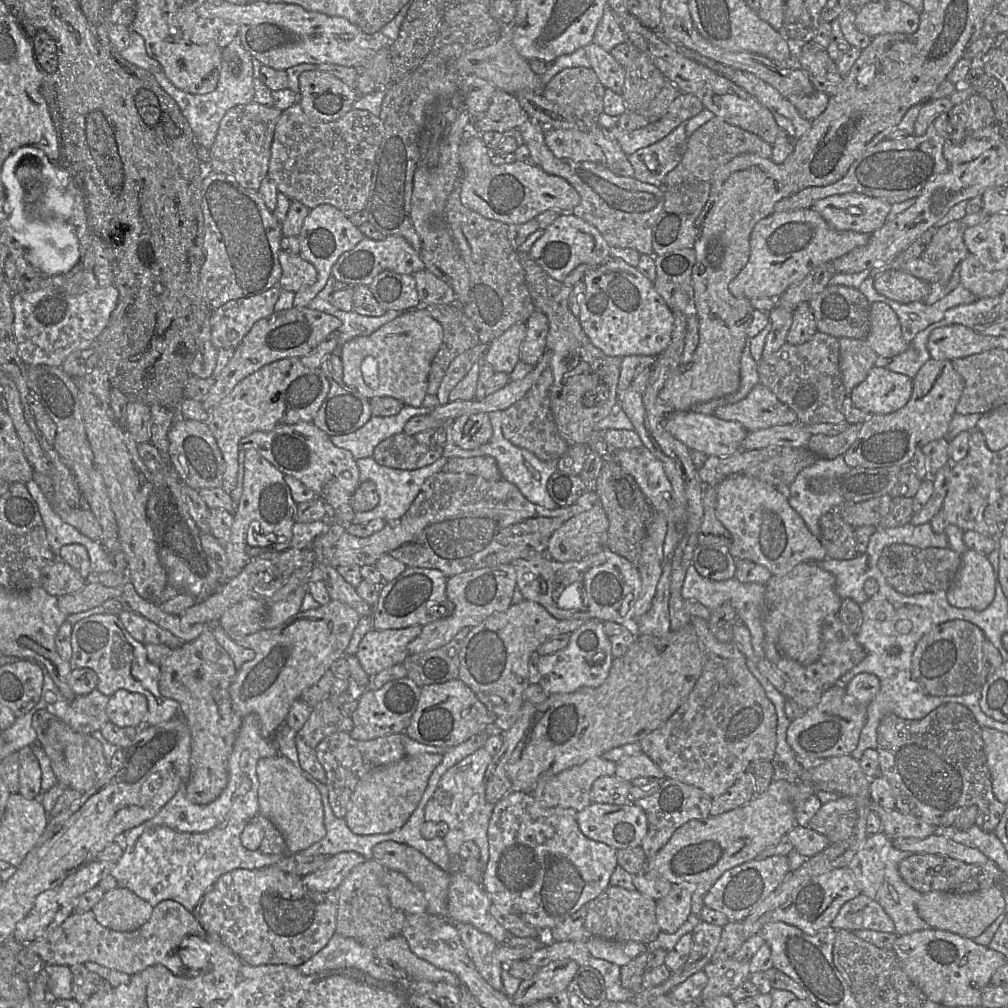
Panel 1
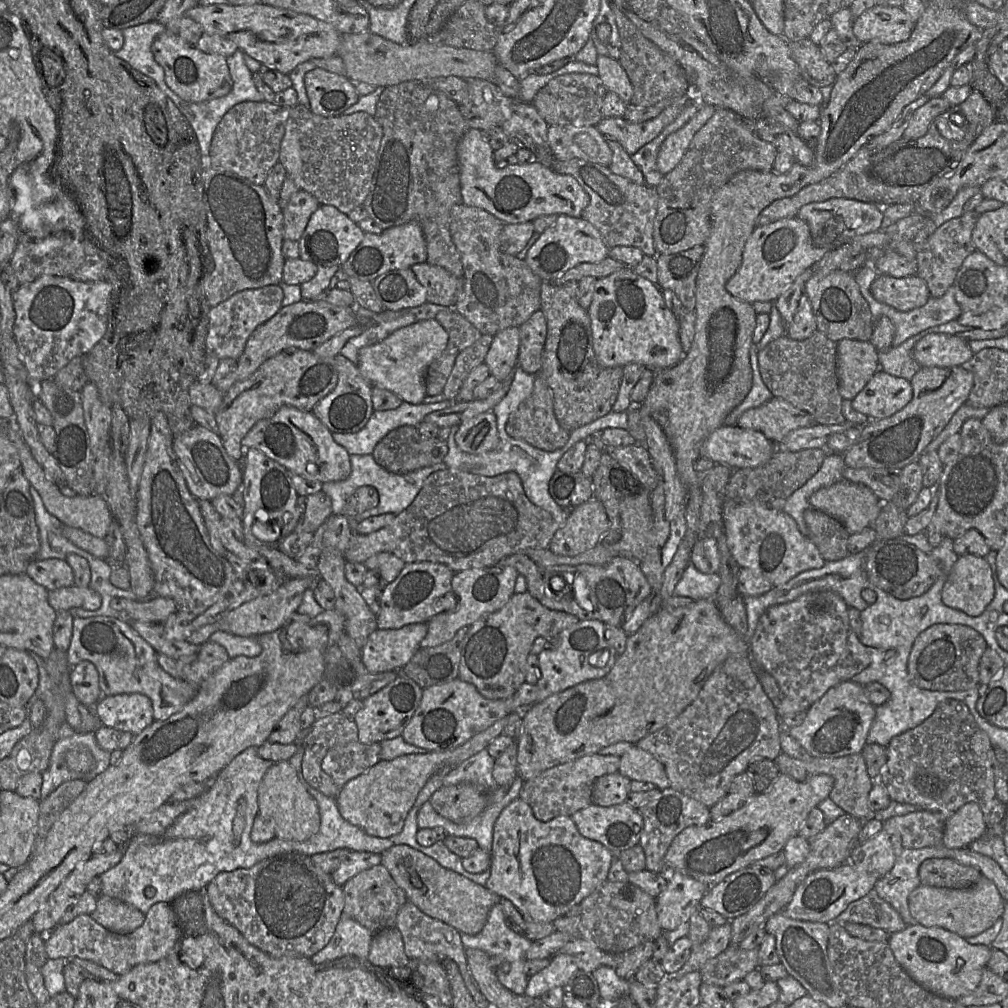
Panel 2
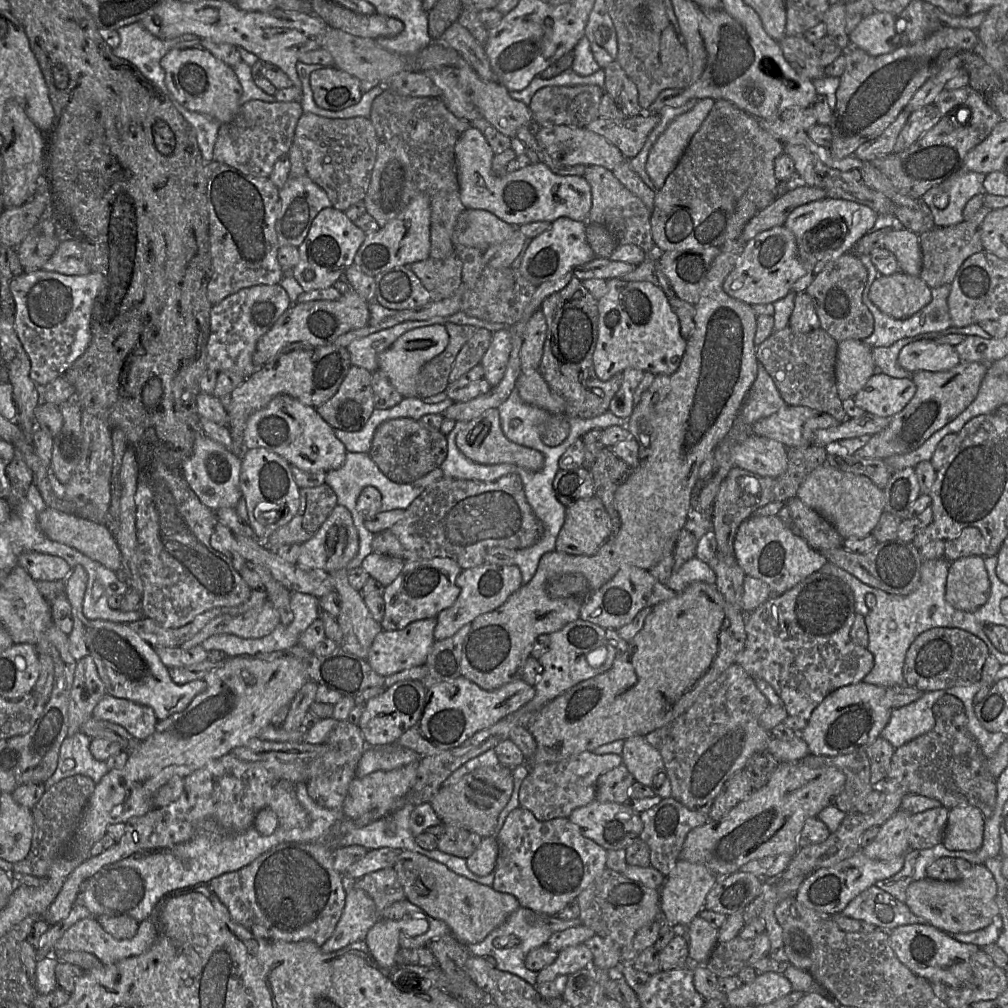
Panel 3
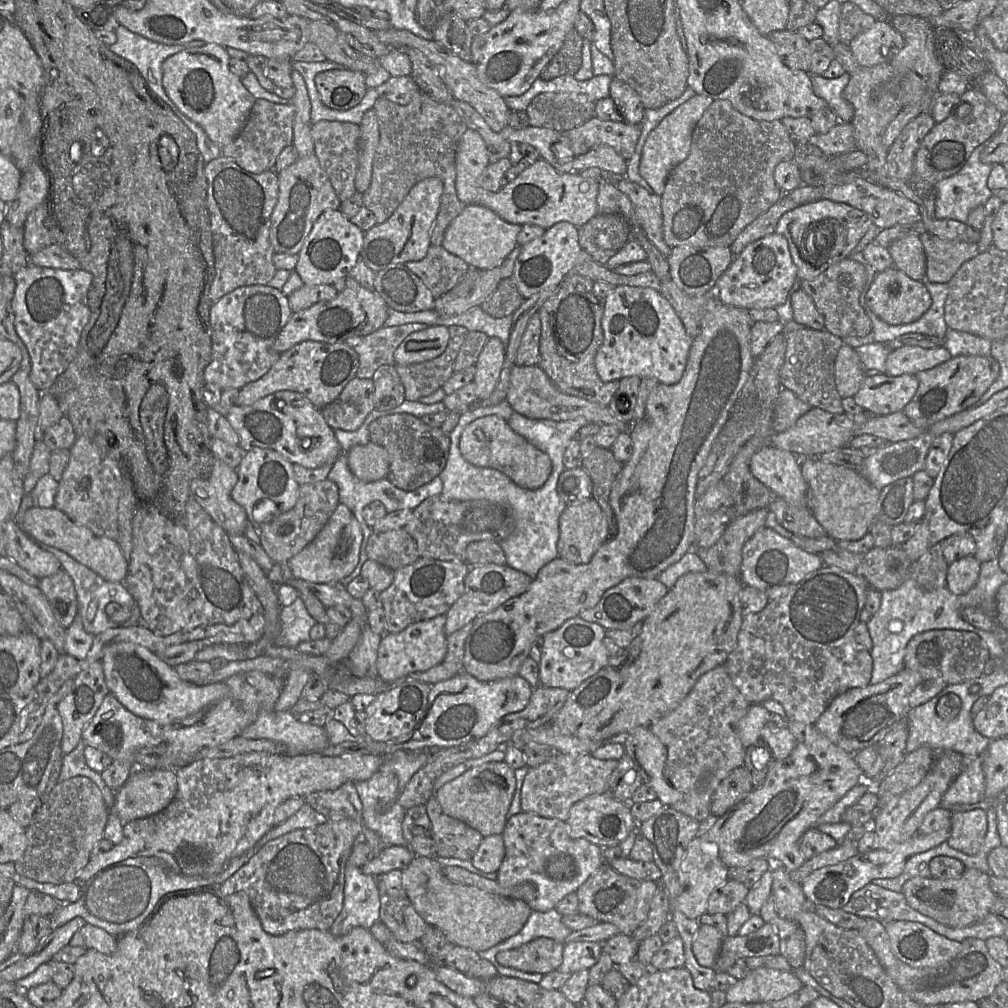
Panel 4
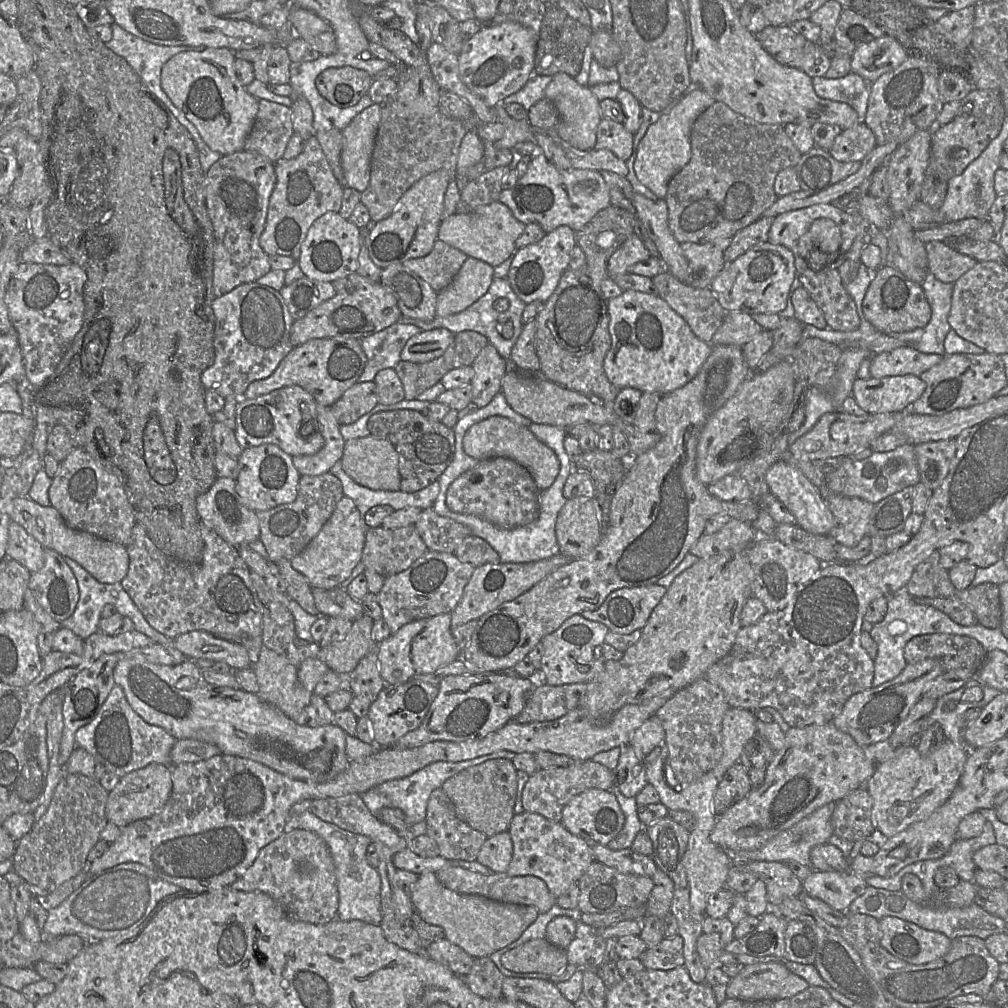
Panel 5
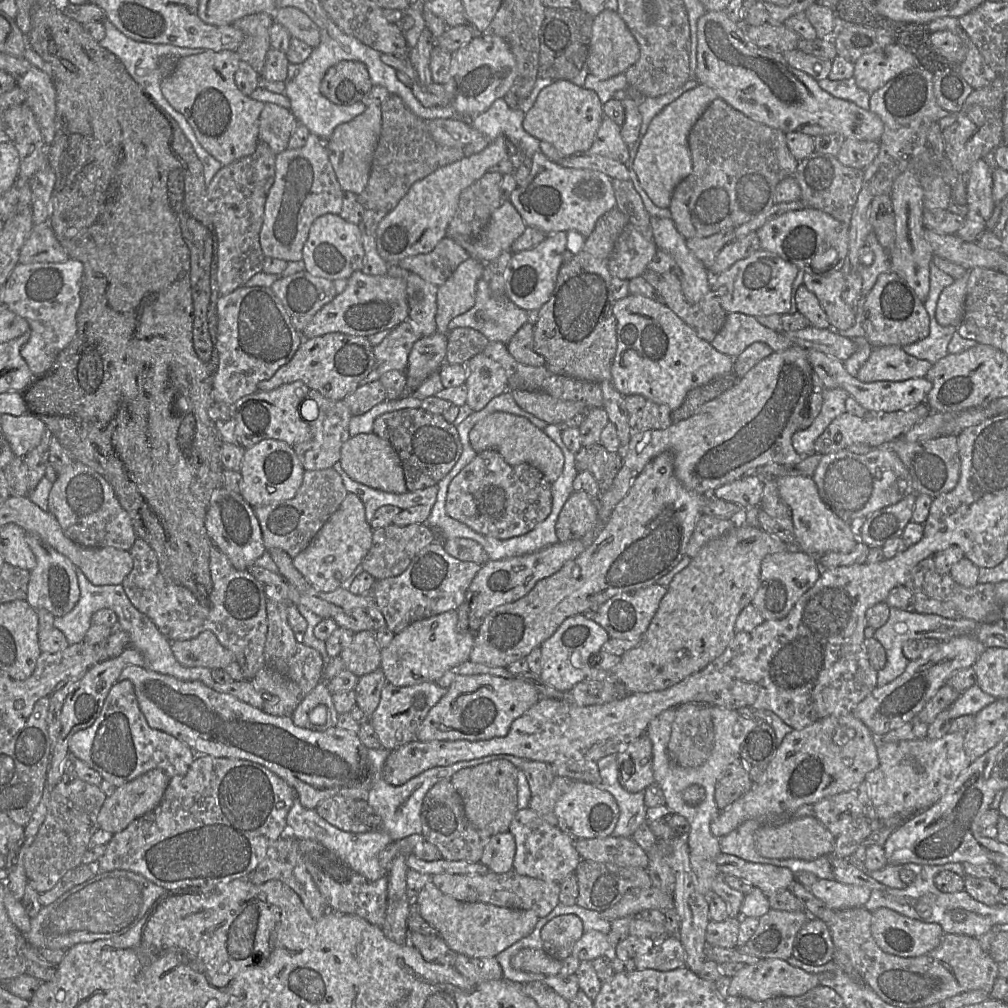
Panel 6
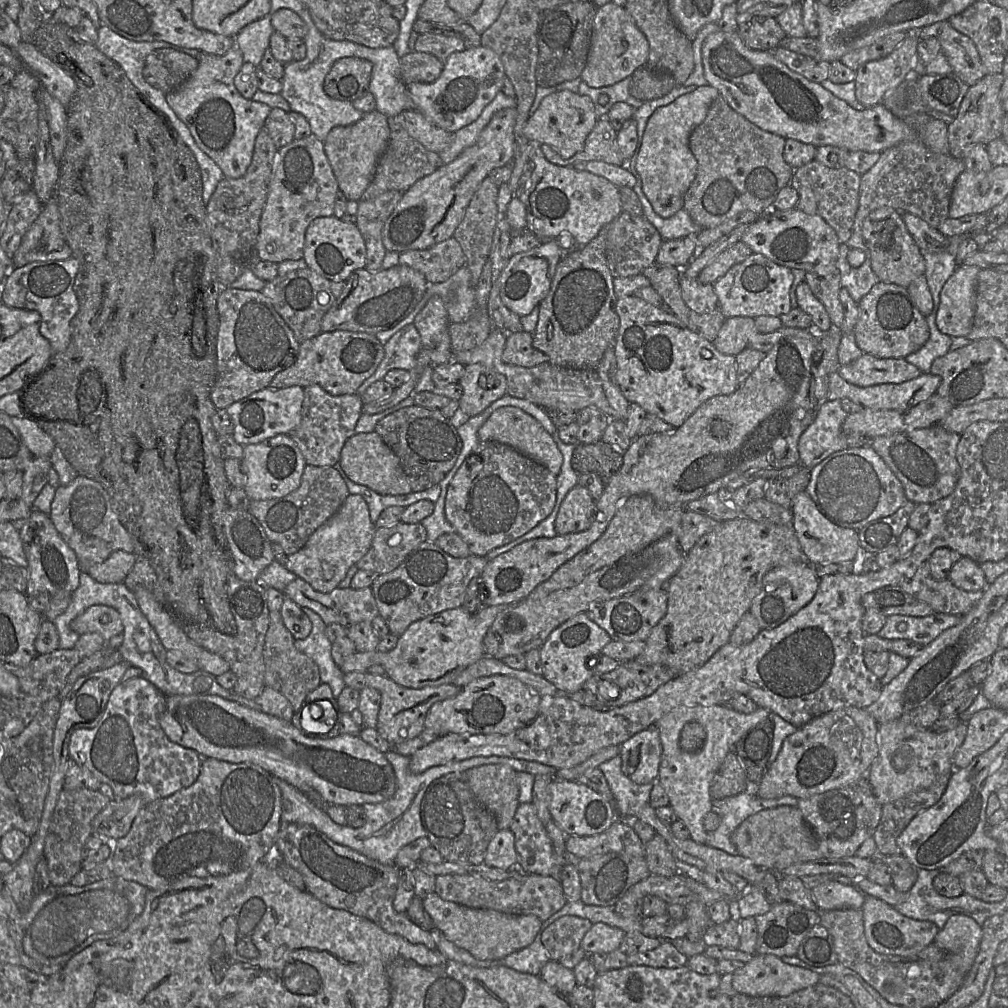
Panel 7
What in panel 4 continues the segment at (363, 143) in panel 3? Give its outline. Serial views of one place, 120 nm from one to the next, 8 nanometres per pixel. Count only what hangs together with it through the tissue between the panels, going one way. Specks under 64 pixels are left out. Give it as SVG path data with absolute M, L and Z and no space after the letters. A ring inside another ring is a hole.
M319 121L311 126L314 154L327 174L337 196L344 202L354 195L355 177L359 162L360 127L351 122Z

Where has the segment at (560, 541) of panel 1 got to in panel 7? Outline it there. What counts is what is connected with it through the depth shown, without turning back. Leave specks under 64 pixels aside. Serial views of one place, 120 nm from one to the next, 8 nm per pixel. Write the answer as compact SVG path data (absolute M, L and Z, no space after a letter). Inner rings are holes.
M577 484L563 499L555 520L558 535L582 532L594 519L596 499L587 488Z

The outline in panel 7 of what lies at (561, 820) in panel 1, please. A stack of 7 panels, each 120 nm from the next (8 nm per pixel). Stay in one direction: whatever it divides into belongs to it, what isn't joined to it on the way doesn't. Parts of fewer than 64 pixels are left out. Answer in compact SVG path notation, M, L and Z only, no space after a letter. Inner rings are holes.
M532 802L519 804L509 829L515 836L518 869L523 873L559 879L564 865L573 860L567 851L566 855L556 853Z

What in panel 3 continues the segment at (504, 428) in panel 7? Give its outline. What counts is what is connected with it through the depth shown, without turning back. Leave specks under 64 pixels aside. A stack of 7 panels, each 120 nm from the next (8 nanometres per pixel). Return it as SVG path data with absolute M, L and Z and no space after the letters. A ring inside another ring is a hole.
M488 409L469 421L458 433L456 445L466 458L478 464L509 463L531 472L538 472L544 467L544 456L541 452L513 443L505 437L501 429L498 409Z

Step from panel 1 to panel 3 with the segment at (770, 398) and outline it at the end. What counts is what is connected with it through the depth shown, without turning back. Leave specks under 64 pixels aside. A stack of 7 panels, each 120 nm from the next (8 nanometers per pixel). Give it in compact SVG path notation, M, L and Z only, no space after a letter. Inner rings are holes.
M785 405L776 413L751 425L757 436L782 443L787 448L812 444L814 432L839 425L841 422L827 413L806 407Z

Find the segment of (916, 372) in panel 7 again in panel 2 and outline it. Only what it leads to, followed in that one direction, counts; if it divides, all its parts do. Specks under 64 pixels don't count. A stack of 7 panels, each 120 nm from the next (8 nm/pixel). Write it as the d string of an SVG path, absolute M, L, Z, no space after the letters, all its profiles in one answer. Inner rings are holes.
M929 333L913 349L913 357L922 367L961 366L973 355L968 341L945 333Z

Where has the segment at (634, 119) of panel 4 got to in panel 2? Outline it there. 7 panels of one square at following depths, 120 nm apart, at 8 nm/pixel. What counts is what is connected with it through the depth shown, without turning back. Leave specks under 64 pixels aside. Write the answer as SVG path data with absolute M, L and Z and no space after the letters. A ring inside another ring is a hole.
M598 55L595 65L598 68L598 76L607 91L614 92L629 104L633 96L633 87L619 61L610 56Z

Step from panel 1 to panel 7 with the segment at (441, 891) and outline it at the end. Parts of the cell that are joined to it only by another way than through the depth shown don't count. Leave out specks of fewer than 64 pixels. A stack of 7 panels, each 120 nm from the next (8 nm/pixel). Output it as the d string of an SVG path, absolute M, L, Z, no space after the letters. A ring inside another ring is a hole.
M436 892L423 899L423 906L434 923L434 931L439 931L457 947L479 960L500 960L529 946L542 924L535 915L513 915L492 909L470 908L444 900Z

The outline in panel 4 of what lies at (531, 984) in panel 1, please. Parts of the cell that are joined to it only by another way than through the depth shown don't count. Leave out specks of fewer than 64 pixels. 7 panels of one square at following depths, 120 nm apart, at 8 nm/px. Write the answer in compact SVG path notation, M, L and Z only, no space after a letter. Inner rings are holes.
M578 941L564 945L563 961L556 971L574 973L581 969L589 969L597 963L602 953L602 943Z

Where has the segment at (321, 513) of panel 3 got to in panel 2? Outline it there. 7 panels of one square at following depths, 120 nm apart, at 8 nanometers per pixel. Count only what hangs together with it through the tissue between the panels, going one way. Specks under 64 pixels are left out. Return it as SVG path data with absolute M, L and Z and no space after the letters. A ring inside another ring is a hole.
M320 491L316 494L298 496L299 520L293 532L315 531L325 523L332 514L332 501Z

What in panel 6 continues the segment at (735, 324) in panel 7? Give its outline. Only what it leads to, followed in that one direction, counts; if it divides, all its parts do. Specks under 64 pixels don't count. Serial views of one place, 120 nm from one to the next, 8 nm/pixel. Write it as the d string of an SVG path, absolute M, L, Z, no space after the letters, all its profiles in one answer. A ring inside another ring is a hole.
M738 312L727 313L723 327L710 344L720 353L736 358L755 342L767 344L774 352L793 346L782 332L763 326L754 316Z

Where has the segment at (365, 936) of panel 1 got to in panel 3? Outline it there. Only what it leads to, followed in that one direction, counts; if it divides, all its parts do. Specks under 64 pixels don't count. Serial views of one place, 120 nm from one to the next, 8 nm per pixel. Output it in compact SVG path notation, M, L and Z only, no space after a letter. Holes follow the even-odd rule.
M384 868L366 874L356 880L354 886L364 890L373 899L380 916L393 903L406 899L403 887L393 868Z

